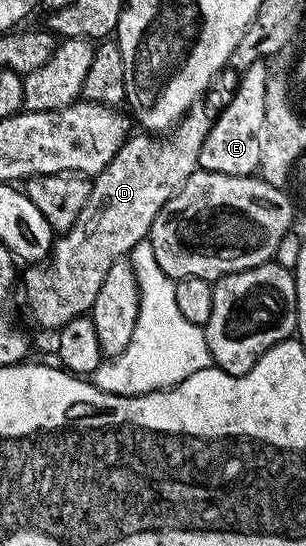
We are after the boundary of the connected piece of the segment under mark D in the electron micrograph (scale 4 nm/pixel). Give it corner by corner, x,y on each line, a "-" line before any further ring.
229,68
219,71
218,78
211,83
206,96
186,112
186,116
170,130
165,139
155,139
145,131
135,132
120,147
120,151
116,151
112,160
91,180
88,203
84,203
84,211
80,211
76,223
72,223
68,232
61,234
55,240
48,259
31,264
27,268
30,270
27,271
26,278
23,281
21,278
21,288
22,285
26,288
26,301
30,304
30,317
40,328
57,331
63,329
72,319
89,314
91,307
96,303
96,294
100,292
100,286
108,276
108,270
112,268
112,263
123,260
138,243
149,238
152,223
156,215
160,215
164,203
168,203
168,199
172,199
178,188
193,173
198,172
200,147
206,136
210,134
214,120
219,117
223,107
230,102
232,95
236,95
238,90
238,77
230,72

